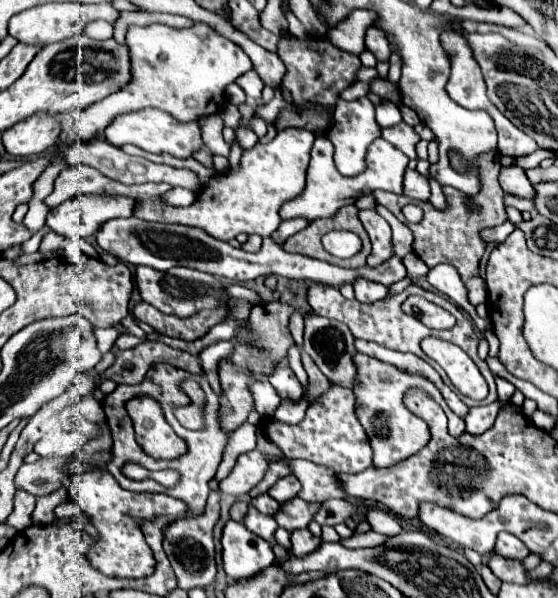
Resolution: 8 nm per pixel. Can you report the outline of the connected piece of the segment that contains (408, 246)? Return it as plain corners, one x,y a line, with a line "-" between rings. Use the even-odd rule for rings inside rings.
377,205
376,211
388,222
392,228
392,250
398,258
404,258
412,252
412,232
398,222
396,217
384,206

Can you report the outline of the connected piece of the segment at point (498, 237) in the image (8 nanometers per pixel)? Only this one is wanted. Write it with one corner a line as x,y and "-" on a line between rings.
506,220
504,224
500,224
500,226
494,226
494,228
488,228
486,230
486,240
490,240
490,242
494,242
494,244
500,244
510,232
514,230
514,224
510,222
510,220

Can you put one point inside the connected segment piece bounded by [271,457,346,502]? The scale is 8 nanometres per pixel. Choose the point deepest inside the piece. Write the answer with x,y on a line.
318,484

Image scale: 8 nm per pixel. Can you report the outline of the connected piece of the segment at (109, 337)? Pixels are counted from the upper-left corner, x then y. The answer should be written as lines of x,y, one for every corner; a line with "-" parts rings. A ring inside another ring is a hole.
98,328
96,330
96,338
98,338
98,346
100,346
100,352
106,354
112,350
112,344
114,340
118,338
118,330
116,328

